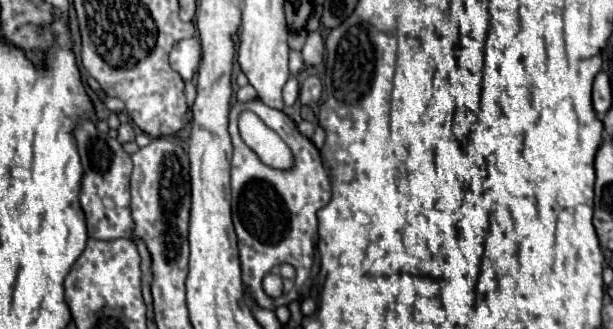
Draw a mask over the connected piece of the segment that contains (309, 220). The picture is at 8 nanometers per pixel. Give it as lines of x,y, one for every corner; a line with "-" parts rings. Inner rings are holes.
251,100
247,104
235,104
231,110
229,110
229,134
231,134
231,142
233,142
233,158
231,158
231,210
233,210
233,224
235,224
235,232
237,232
237,238
239,238
239,256
241,256
241,270
243,270
243,284
247,286
247,296
251,296
261,308
267,308
267,310
275,310
283,304
289,304
293,300
297,300
299,296
307,296
309,294
309,280
311,280
311,266
313,266
313,260
315,260
315,246
317,246
317,210
323,208
329,200
331,200
331,182
329,182
329,176
323,168
323,162
321,162
321,156
319,156
319,150
313,146
313,142
309,138
305,138
295,122
283,114
281,110
275,110
275,108
269,108
265,104
261,104
259,100
-
243,110
251,110
255,112
263,122
265,126
269,126
271,130
275,130
285,142
287,146
293,150
293,156
295,156
295,166
289,170
289,172
281,172
281,170
275,170
275,168
269,168
265,166
251,150
247,144
243,144
241,136
239,136
239,130
237,130
237,118
-
279,264
291,264
295,266
297,270
297,278
295,278
295,288
289,292
289,294
283,294
279,298
271,298
263,292
263,278
265,274
269,274
269,270
273,266
279,266

